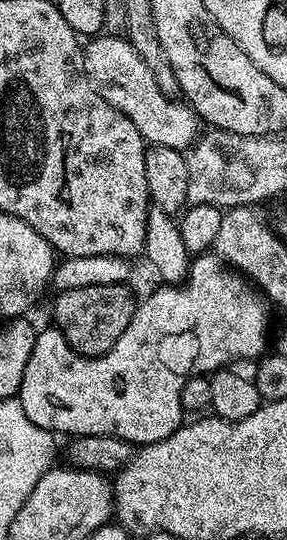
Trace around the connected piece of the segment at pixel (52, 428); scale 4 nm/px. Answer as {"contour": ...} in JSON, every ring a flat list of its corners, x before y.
{"contour":[[216,252,196,255,189,263,188,277,180,285,161,284,158,287,158,290,150,298,144,299,142,297,138,301,137,310,131,316,131,324,127,324,127,329,124,330,123,336,119,336,119,340,115,340,115,344,106,354,100,354,97,358,85,358,82,354,76,354,71,348,71,344,67,344,63,332,59,329,50,328,50,330,43,330,41,328,37,330,35,348,31,348,31,360,27,360,27,368,23,372,23,380,21,381,19,391,19,401,23,412,27,412,27,416,36,426,50,432,56,432,58,435,60,435,59,433,69,434,68,436,102,434,103,436,122,438,134,444,158,442,167,436,171,436,183,424,183,411,181,409,181,401,179,400,179,392,183,392,183,384,187,384,187,380,208,376,214,370,220,370,228,367,230,364,237,364,233,362,241,362,244,358,260,359,266,353,267,347,271,342,271,326,269,330,270,303,265,295,241,271,233,269]]}

